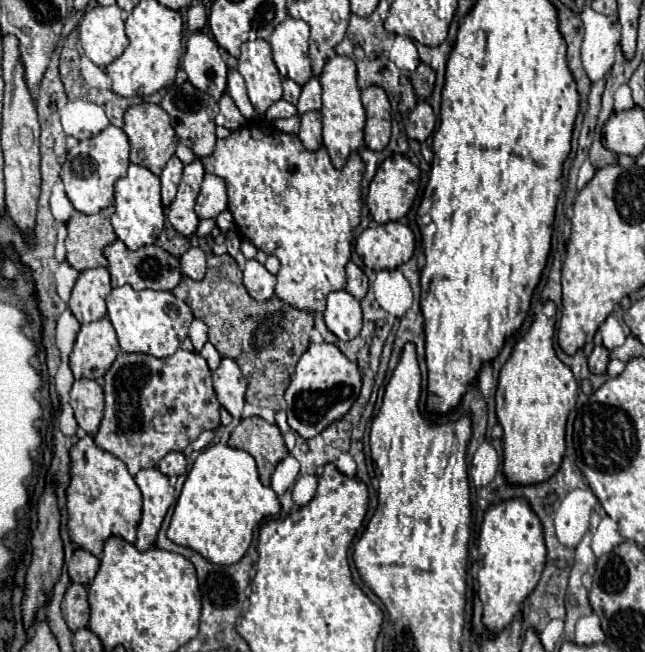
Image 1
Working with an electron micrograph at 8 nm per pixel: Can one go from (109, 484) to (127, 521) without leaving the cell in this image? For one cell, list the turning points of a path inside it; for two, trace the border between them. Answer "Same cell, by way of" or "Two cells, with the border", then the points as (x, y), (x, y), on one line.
Same cell, by way of (125, 495)

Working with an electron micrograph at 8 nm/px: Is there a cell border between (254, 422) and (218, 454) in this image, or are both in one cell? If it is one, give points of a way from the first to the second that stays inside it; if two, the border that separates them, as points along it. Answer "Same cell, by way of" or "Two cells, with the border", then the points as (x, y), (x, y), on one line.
Two cells, with the border (226, 444), (251, 454), (252, 458), (256, 461), (262, 484), (271, 487)

